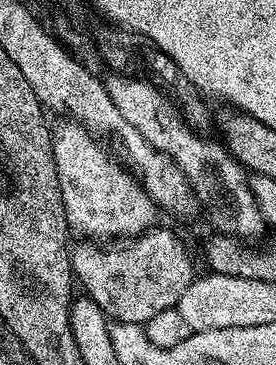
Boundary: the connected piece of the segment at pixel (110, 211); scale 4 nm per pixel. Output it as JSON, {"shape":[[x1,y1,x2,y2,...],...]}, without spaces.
{"shape":[[65,122,61,129,53,132,53,160,57,163,57,174,61,198,65,207,65,217,70,229,78,232,78,237,92,238,97,242,113,242,118,238,132,238,149,231,158,223,159,207,145,192,141,181,128,167,109,160,109,156,96,144,94,133,78,122]]}

